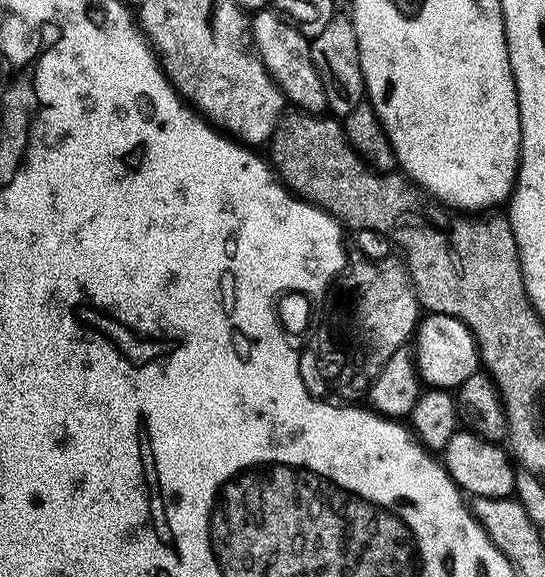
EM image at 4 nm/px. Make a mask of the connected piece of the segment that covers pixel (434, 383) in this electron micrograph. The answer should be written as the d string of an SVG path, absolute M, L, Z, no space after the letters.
M428 313L421 320L414 334L414 356L416 359L416 370L420 372L420 380L425 386L432 389L447 389L449 391L459 390L461 385L466 383L466 379L474 379L476 373L481 372L480 348L466 323L454 319L450 315L438 315Z

